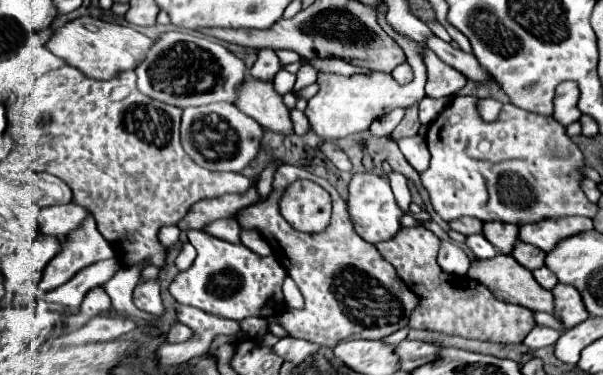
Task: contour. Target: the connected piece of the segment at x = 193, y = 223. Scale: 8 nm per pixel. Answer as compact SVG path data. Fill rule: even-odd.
M256 185L250 187L246 193L226 193L222 197L202 199L188 209L188 213L178 221L178 227L182 231L202 229L206 223L212 223L216 219L234 217L234 213L238 209L258 203L258 199L260 199L260 195L256 191Z

